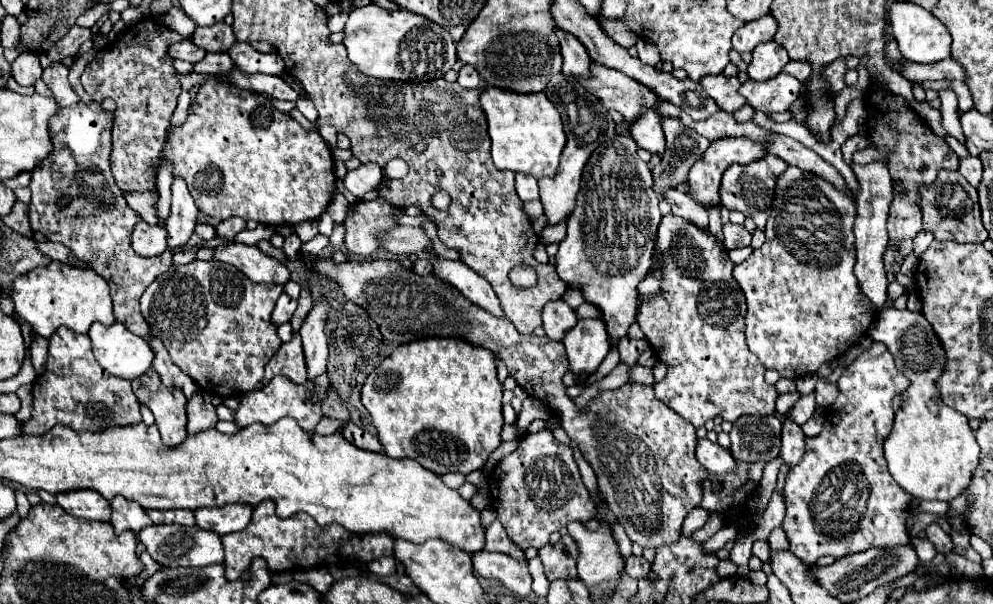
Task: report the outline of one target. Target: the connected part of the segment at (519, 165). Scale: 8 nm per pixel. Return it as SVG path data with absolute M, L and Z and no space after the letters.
M486 85L480 93L480 107L488 121L492 159L498 169L534 175L536 179L556 175L566 135L560 113L544 93L514 93Z

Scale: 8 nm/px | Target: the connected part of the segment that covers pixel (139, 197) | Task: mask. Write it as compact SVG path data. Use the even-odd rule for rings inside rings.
M146 191L146 193L126 193L126 201L128 205L132 205L144 221L148 221L150 225L158 225L156 219L156 191Z

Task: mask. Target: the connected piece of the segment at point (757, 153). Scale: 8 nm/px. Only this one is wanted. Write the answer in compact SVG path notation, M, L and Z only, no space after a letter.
M720 137L716 141L710 143L710 147L702 153L702 157L692 165L690 173L688 173L688 185L690 185L690 197L694 201L698 201L700 205L712 205L712 203L720 203L720 195L718 195L718 189L720 189L720 179L722 179L722 173L732 165L732 163L740 163L740 165L746 165L746 163L752 163L752 161L758 161L762 157L766 157L768 151L766 151L766 141L754 141L750 137Z

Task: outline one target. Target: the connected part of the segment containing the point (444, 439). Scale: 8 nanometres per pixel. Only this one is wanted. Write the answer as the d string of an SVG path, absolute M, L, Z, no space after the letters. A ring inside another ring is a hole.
M432 337L396 347L366 377L360 393L362 405L368 409L372 425L378 429L378 439L384 447L384 453L394 459L414 459L436 475L468 475L476 469L482 469L486 457L502 441L502 385L496 377L494 353L464 339Z

